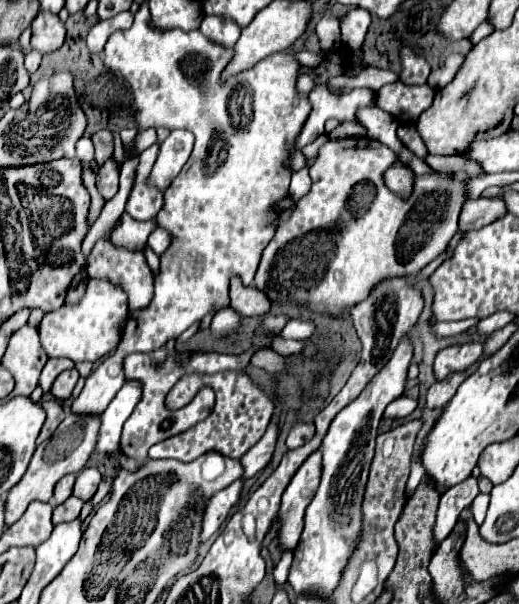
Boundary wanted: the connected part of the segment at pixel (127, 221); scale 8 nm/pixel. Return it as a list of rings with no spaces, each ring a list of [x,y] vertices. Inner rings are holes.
[[[123,214],[121,224],[113,230],[111,240],[119,246],[143,246],[149,234],[157,228],[157,222],[135,222],[131,216]]]

